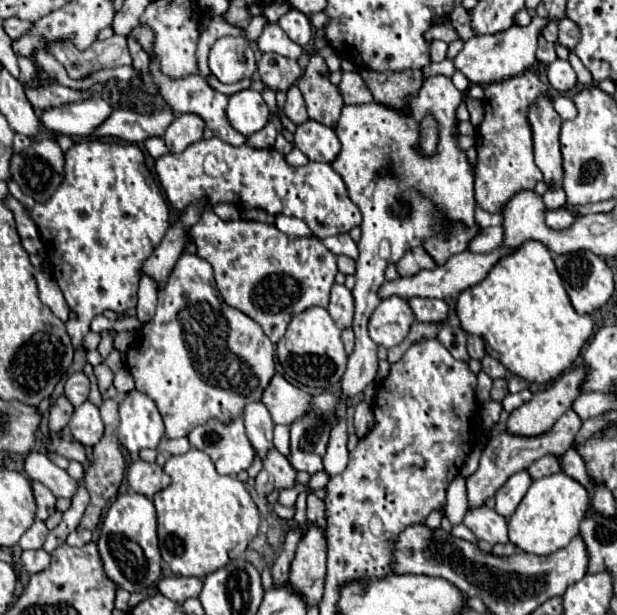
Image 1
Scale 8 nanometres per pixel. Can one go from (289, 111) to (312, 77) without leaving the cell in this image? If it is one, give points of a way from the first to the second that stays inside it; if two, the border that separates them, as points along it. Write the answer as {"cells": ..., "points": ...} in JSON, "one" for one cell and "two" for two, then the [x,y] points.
{"cells":"two","points":[[296,84],[299,87],[299,90],[301,90],[301,94],[303,94],[305,104],[307,105],[307,114],[309,115],[310,119]]}

